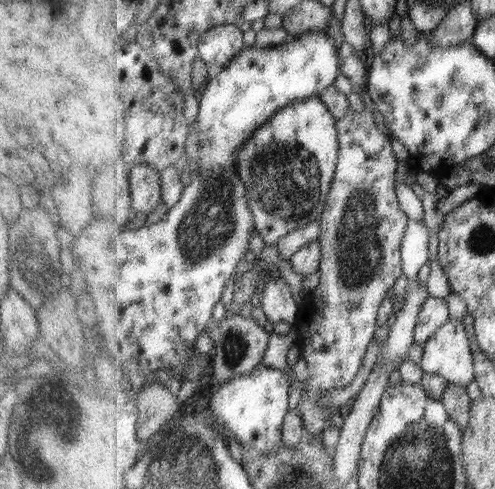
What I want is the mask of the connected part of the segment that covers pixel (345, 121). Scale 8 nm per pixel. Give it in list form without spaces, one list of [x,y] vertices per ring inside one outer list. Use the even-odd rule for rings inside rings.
[[[367,107],[360,113],[350,110],[350,114],[337,120],[340,159],[328,202],[320,218],[322,226],[322,235],[319,238],[322,246],[320,283],[314,292],[306,296],[299,319],[295,323],[298,332],[296,345],[301,349],[307,362],[309,374],[303,388],[311,394],[311,398],[301,399],[297,408],[303,416],[307,432],[313,434],[321,434],[325,428],[331,426],[332,415],[329,413],[329,408],[317,403],[318,392],[325,393],[328,390],[343,388],[355,380],[367,354],[367,346],[375,338],[379,308],[385,296],[395,286],[397,278],[404,273],[401,245],[410,220],[403,212],[395,191],[397,186],[395,170],[399,166],[399,160],[393,154],[392,136],[385,135],[379,130],[373,113],[375,113],[373,107]]]

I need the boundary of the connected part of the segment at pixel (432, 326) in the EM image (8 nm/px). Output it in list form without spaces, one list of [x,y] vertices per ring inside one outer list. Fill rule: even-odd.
[[[427,297],[424,300],[419,318],[415,327],[415,344],[424,346],[429,342],[436,332],[447,324],[449,316],[449,306],[444,298]]]

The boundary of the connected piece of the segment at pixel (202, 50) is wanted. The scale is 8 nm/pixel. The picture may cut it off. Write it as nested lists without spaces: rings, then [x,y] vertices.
[[[219,24],[205,32],[199,40],[197,56],[207,65],[228,65],[244,49],[244,29],[236,24]]]

